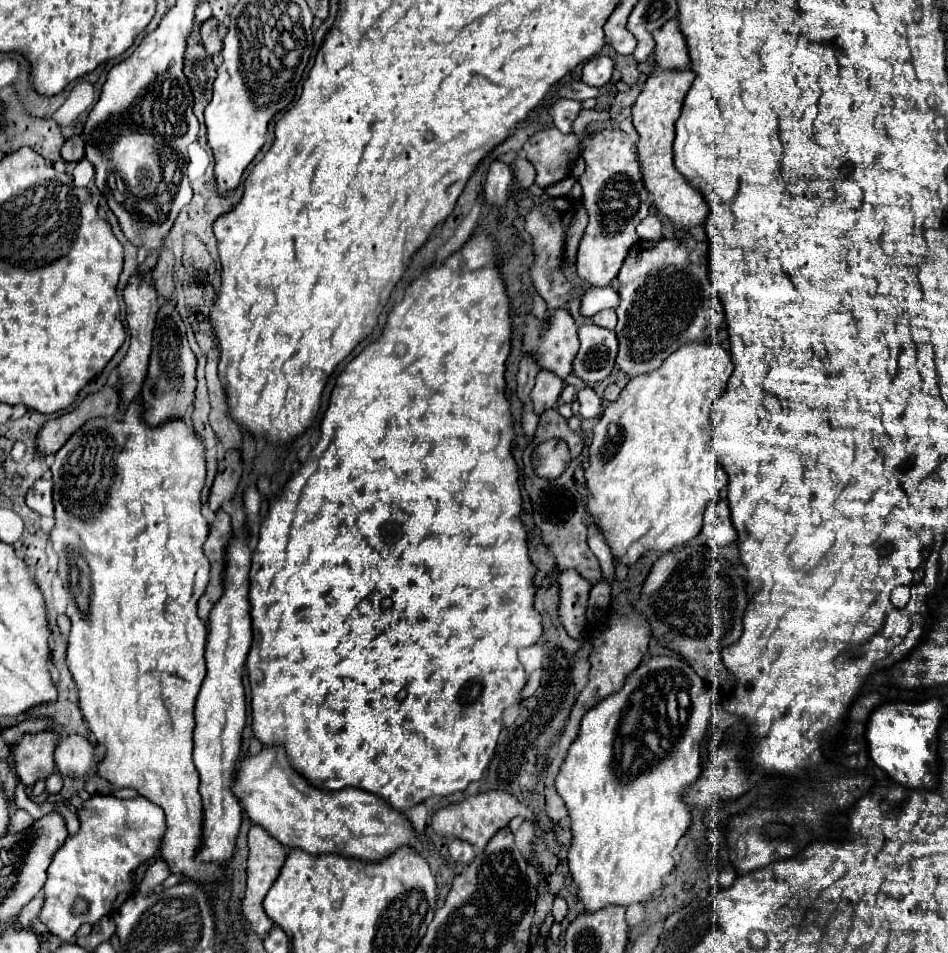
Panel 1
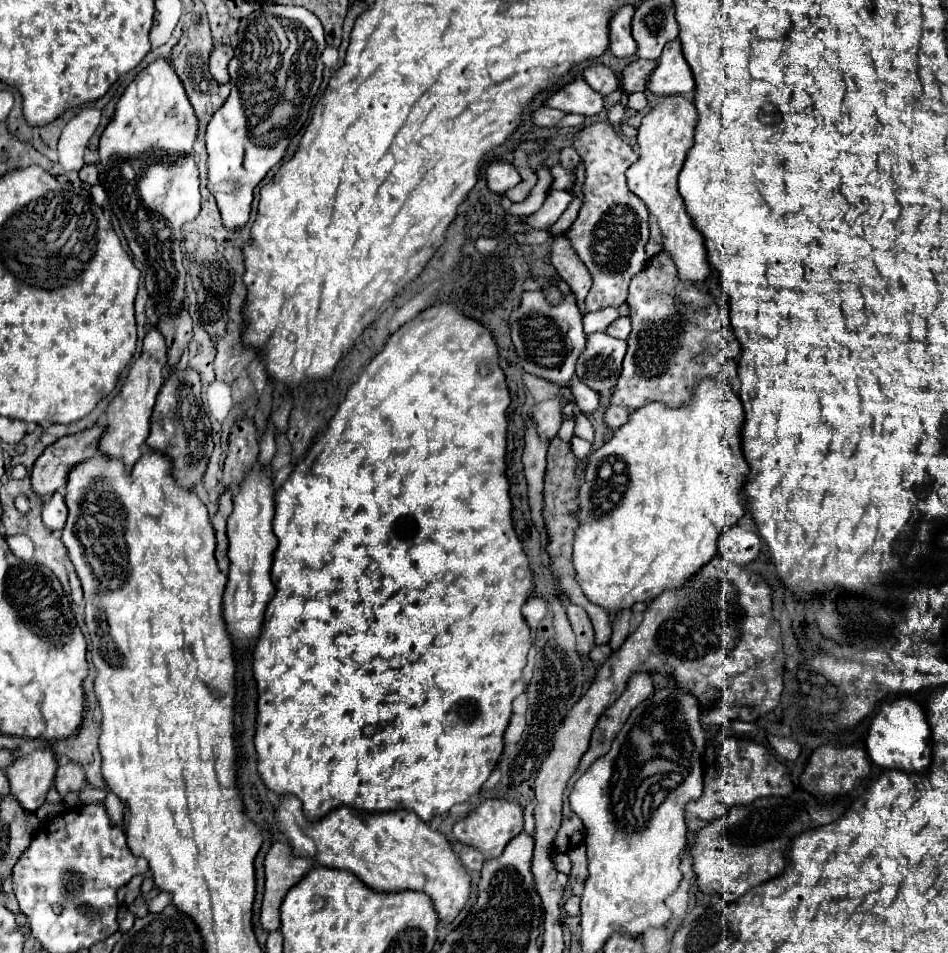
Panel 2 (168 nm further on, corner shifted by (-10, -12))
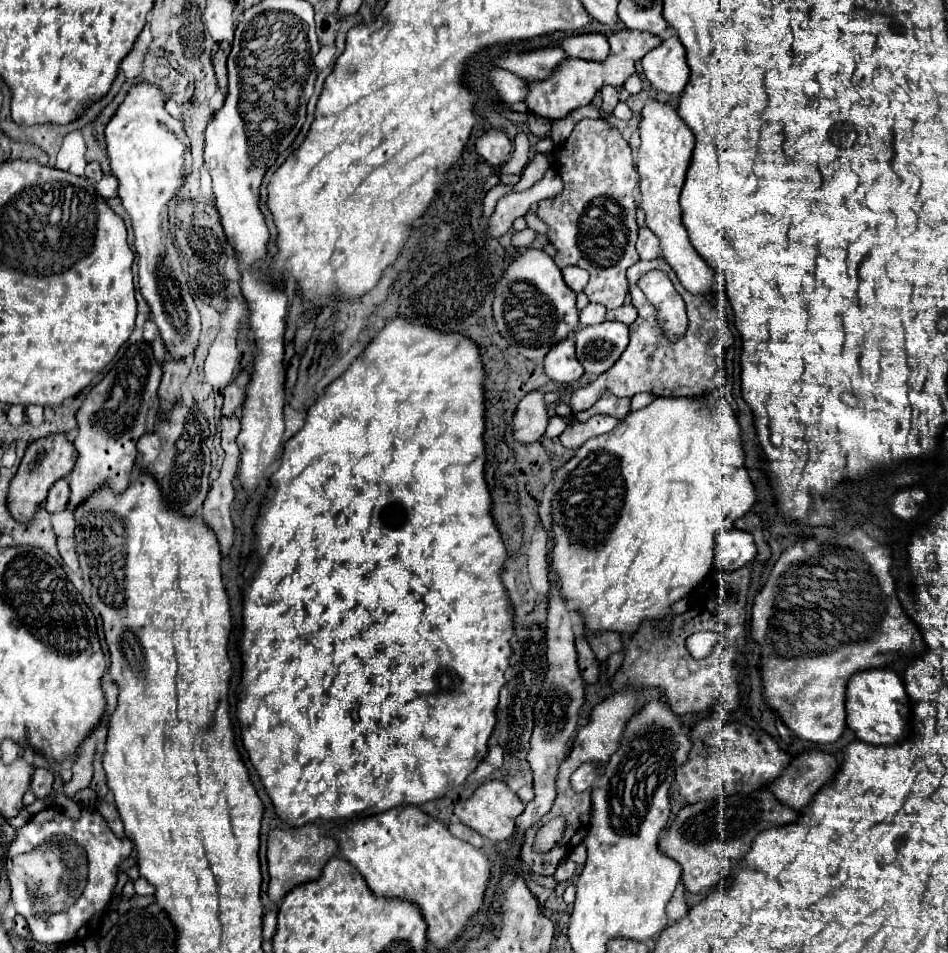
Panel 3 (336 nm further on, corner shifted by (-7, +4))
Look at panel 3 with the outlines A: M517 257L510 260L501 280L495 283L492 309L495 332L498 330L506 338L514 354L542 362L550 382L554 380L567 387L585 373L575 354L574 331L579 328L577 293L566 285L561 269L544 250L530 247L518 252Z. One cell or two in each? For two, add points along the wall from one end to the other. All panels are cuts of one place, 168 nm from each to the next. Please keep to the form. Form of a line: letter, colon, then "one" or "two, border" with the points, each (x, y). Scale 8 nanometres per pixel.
A: two, border (573, 336), (560, 339), (544, 356), (543, 362)

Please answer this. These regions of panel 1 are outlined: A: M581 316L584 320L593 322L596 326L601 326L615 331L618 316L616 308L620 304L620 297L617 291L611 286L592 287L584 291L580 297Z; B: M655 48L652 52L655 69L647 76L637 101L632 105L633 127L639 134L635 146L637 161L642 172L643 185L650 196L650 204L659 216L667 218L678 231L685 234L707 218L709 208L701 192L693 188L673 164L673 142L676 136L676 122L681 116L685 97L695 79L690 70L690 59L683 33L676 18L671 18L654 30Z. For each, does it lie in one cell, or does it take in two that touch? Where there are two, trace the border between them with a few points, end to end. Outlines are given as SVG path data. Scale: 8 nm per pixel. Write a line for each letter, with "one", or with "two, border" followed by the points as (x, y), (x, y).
A: two, border (615, 309), (601, 309), (588, 319)
B: two, border (656, 68), (673, 69), (689, 69)

